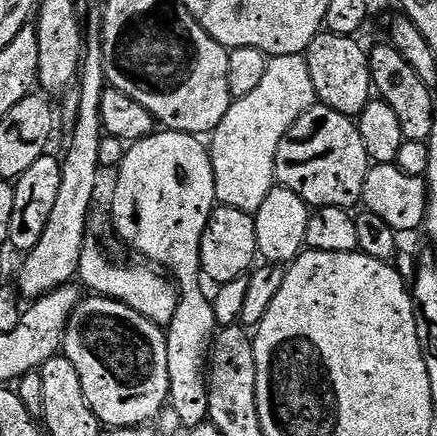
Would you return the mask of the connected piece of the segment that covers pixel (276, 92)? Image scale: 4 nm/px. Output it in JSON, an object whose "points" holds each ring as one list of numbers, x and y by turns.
{"points":[[302,55,272,56,268,59,267,69,257,90,245,94,245,98,240,100,232,99,225,118,221,118,221,122,209,136,211,165,215,175,215,198,222,207,245,210,252,214,259,211,261,202,265,202,272,188,276,187,275,159,285,134,294,126,297,118,301,118,301,114,315,107,316,103,313,78]]}

